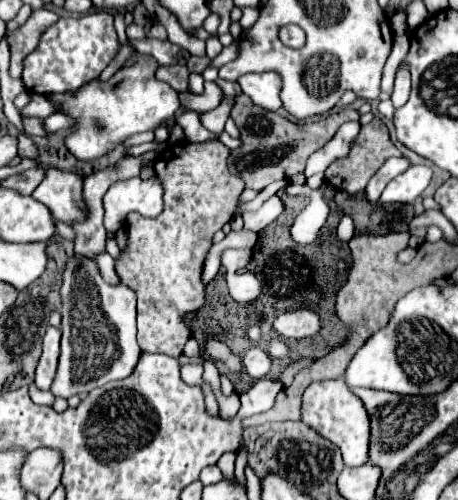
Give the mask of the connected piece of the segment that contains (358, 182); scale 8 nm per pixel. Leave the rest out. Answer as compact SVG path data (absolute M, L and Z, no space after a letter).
M374 118L370 124L362 126L360 134L358 134L358 140L354 142L352 146L352 152L348 158L340 160L340 162L334 162L330 164L330 168L326 170L326 182L336 186L336 190L344 190L348 194L356 194L360 190L366 188L368 180L374 176L374 172L386 162L386 158L390 156L398 156L398 148L392 144L390 140L390 132L388 132L388 126L380 120L380 118Z

